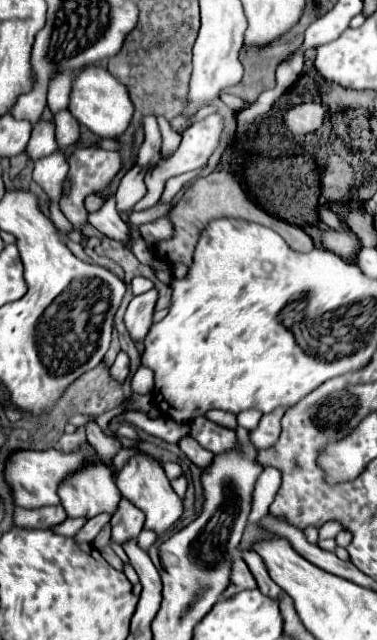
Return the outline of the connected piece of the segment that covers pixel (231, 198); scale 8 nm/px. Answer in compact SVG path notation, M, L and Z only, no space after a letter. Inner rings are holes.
M213 171L211 175L207 177L199 177L195 179L195 183L191 185L191 189L183 195L183 199L171 209L171 221L175 225L175 237L171 241L163 241L163 243L157 243L155 245L155 255L159 253L165 261L181 261L185 265L191 263L191 255L193 255L193 249L197 245L197 239L199 239L199 233L207 227L209 221L213 219L221 219L221 217L239 217L239 219L245 219L245 221L253 221L253 223L259 223L259 225L265 225L273 231L277 231L291 249L295 251L311 251L315 249L313 245L313 239L301 229L301 227L295 227L295 225L289 225L277 217L271 217L269 213L265 213L263 209L259 209L245 193L241 181L229 173L229 171Z

